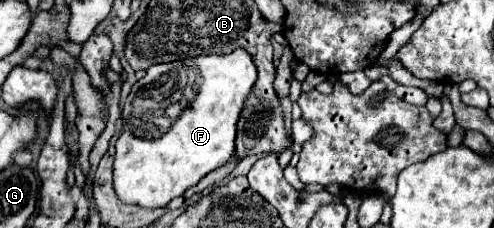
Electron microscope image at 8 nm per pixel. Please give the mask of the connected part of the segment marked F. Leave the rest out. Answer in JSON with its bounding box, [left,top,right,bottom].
[112,49,256,209]

